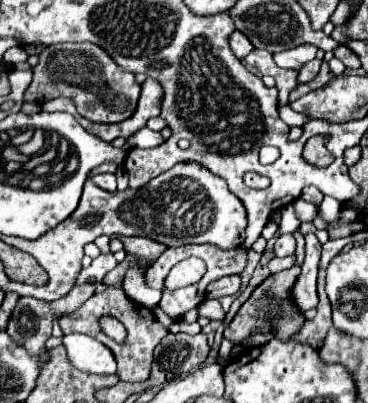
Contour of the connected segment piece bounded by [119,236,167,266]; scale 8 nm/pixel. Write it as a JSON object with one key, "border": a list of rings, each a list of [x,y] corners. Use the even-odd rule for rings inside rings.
{"border":[[[121,236],[119,240],[123,242],[127,254],[133,254],[135,258],[145,258],[145,266],[147,266],[147,262],[155,264],[159,254],[163,254],[163,250],[167,250],[163,244],[159,244],[151,238],[137,238],[137,236],[125,238],[125,236]]]}

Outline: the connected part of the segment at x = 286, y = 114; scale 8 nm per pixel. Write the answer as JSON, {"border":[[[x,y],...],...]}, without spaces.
{"border":[[[279,106],[279,116],[283,118],[283,122],[285,122],[289,127],[302,127],[309,119],[305,114],[299,114],[299,112],[291,110],[289,106]]]}

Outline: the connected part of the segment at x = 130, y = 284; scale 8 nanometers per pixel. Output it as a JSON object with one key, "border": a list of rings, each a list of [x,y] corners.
{"border":[[[129,266],[125,280],[123,280],[125,294],[135,300],[137,304],[147,308],[155,307],[162,297],[162,292],[151,290],[145,283],[145,274],[137,266]]]}

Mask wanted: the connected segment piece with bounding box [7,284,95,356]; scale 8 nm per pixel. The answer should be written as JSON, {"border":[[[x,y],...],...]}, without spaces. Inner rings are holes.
{"border":[[[77,284],[67,296],[63,296],[61,300],[55,300],[55,302],[43,302],[43,300],[35,300],[35,298],[23,296],[23,298],[19,298],[17,306],[15,306],[13,312],[11,312],[11,318],[9,318],[9,324],[7,324],[7,334],[9,334],[17,344],[21,344],[29,354],[33,354],[33,356],[43,354],[43,352],[45,352],[45,342],[47,342],[47,338],[51,336],[51,326],[53,326],[55,316],[71,314],[71,312],[77,310],[87,298],[91,298],[93,294],[95,294],[95,286],[93,286],[93,284]]]}

